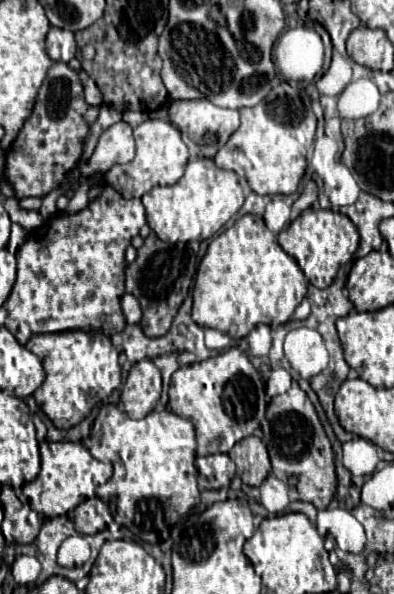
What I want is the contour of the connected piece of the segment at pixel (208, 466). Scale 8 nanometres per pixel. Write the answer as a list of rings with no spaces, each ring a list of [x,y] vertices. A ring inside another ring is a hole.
[[[215,453],[195,459],[199,471],[199,487],[201,489],[221,489],[229,485],[235,475],[235,463],[227,453]]]

